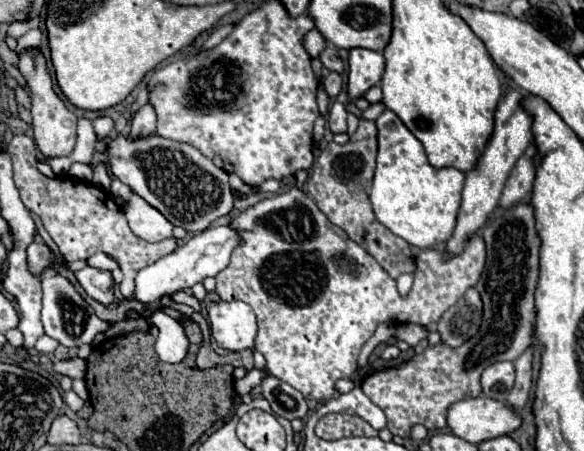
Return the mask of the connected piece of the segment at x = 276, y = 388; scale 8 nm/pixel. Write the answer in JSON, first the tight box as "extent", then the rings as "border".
{"extent":[261,378,309,420],"border":[[[265,378],[261,382],[261,390],[263,390],[265,400],[271,404],[273,412],[277,416],[283,416],[287,420],[307,416],[307,412],[309,412],[307,410],[307,400],[293,386],[285,384],[277,378]]]}

